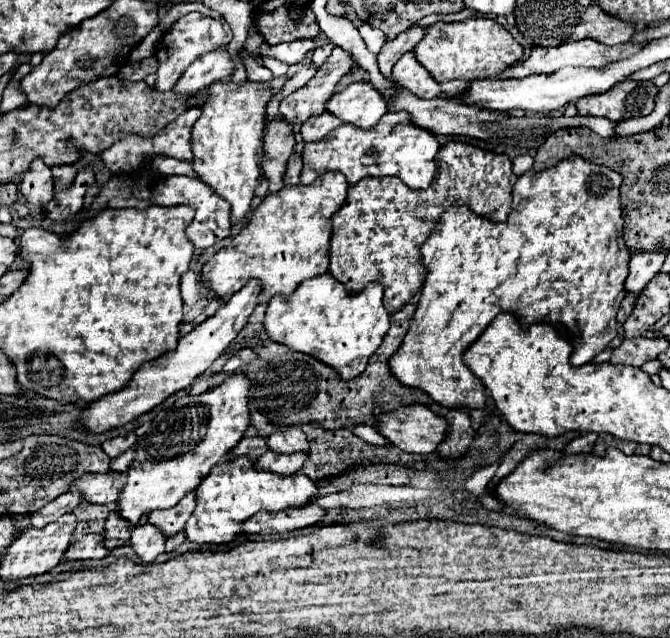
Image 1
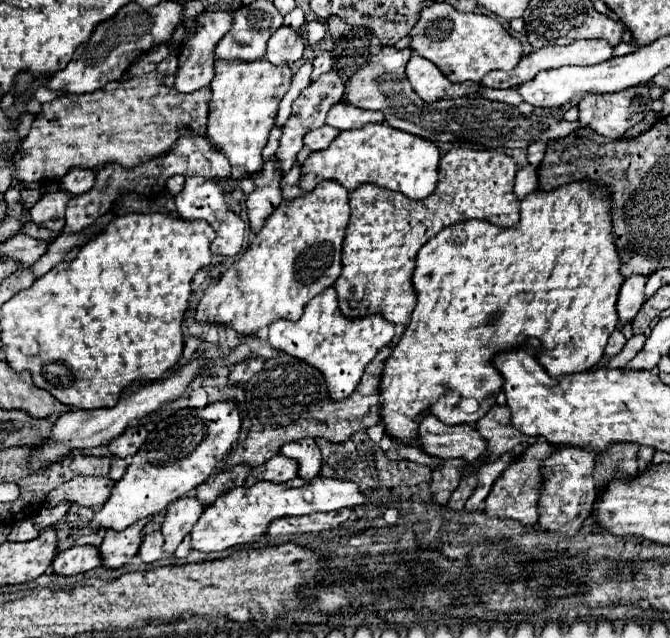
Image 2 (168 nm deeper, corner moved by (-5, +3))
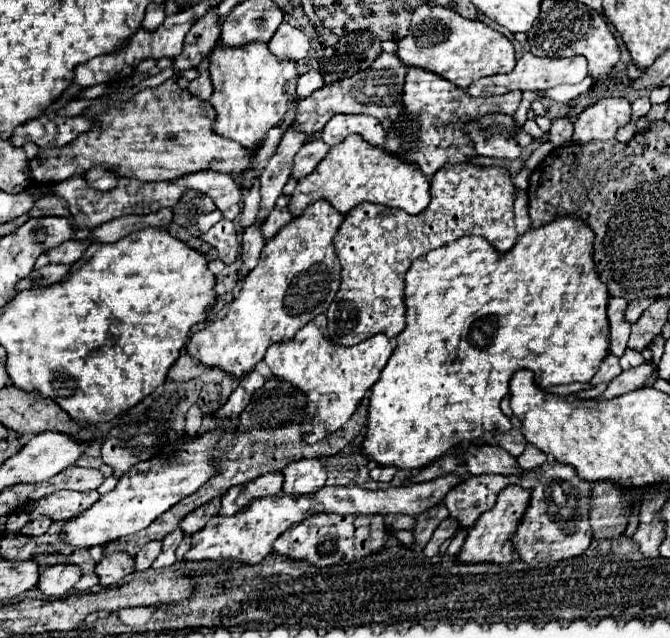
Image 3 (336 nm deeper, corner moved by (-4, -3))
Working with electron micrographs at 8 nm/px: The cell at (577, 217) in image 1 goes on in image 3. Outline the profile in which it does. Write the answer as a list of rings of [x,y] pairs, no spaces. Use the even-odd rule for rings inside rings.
[[[574,215],[558,217],[556,221],[548,223],[542,229],[530,229],[520,241],[514,245],[512,251],[500,255],[486,239],[482,237],[462,237],[454,243],[448,243],[440,249],[430,251],[426,257],[412,261],[412,267],[406,273],[406,289],[404,289],[404,303],[406,303],[406,327],[396,337],[396,349],[382,371],[380,381],[372,387],[370,405],[368,405],[368,425],[366,425],[366,439],[362,443],[362,453],[376,461],[380,467],[396,467],[396,469],[420,469],[430,465],[434,459],[446,455],[450,449],[458,447],[462,441],[474,441],[486,431],[508,433],[512,429],[510,419],[500,411],[500,401],[510,391],[510,379],[520,369],[530,369],[536,375],[538,387],[552,387],[564,383],[588,383],[594,373],[598,371],[602,359],[608,355],[608,317],[606,317],[606,303],[610,299],[608,289],[600,283],[598,273],[594,271],[592,261],[592,241],[594,233],[586,223],[582,223]]]

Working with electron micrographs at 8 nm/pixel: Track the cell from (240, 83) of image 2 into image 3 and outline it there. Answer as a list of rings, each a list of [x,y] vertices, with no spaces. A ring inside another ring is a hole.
[[[222,41],[210,53],[210,79],[214,93],[210,105],[216,109],[214,131],[234,139],[244,147],[254,147],[266,133],[278,125],[296,99],[298,69],[292,59],[278,59],[266,43],[250,43],[248,47],[226,47]]]

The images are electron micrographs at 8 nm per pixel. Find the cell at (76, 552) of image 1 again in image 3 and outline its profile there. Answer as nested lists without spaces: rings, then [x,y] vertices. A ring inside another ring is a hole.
[[[52,565],[40,571],[36,587],[48,597],[62,597],[74,587],[80,575],[82,573],[76,565]]]

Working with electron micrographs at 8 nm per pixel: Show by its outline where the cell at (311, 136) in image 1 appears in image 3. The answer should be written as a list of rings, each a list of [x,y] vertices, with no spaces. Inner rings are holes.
[[[314,139],[310,143],[304,143],[302,149],[294,157],[292,167],[292,179],[302,179],[314,171],[314,167],[320,163],[320,159],[328,153],[328,145],[322,139]]]

